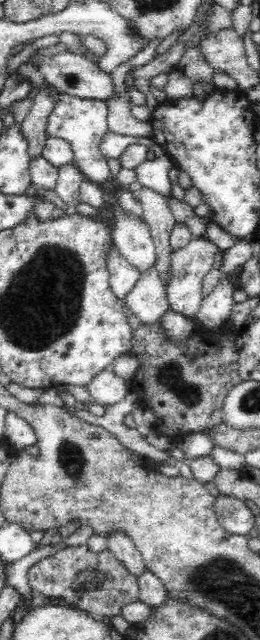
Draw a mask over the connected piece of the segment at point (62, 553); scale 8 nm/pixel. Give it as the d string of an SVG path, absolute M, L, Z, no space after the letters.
M86 545L64 546L52 557L39 559L30 567L27 580L34 591L40 591L48 598L61 599L67 605L75 605L98 619L120 617L126 603L136 603L139 600L138 579L130 575L125 565L110 550L90 554Z

